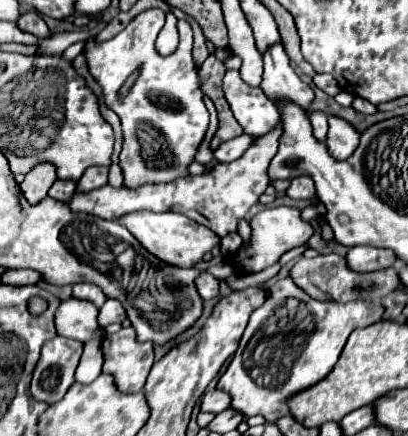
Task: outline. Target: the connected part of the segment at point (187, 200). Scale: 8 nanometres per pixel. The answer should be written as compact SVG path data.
M280 126L274 128L274 132L268 132L266 136L254 140L252 146L244 152L244 156L230 164L216 164L214 170L208 170L208 174L184 176L166 184L146 184L136 190L130 190L126 186L112 188L106 184L92 192L76 192L68 206L72 212L86 212L104 220L116 220L118 216L136 210L182 212L184 216L196 220L198 224L210 228L220 238L224 238L226 234L236 232L238 220L246 216L246 212L258 202L258 196L268 188L268 166L278 150L278 136Z

